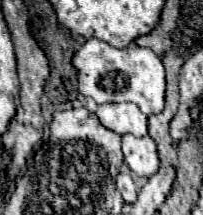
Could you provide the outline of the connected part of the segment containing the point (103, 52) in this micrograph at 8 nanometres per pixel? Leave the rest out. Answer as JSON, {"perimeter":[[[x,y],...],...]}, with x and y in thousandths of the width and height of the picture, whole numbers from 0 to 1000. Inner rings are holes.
{"perimeter":[[[438,181],[360,265],[389,358],[389,433],[448,451],[468,479],[665,479],[714,535],[793,526],[813,479],[813,321],[793,274],[714,219],[645,200],[616,228],[567,228],[488,181]]]}

